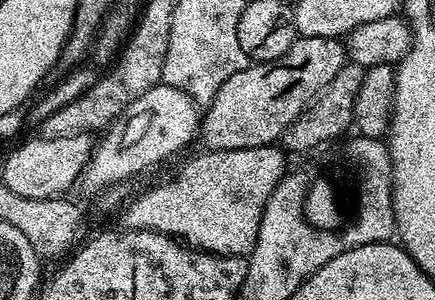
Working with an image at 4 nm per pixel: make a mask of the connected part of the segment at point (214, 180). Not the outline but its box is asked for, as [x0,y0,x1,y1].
[122,144,286,257]

